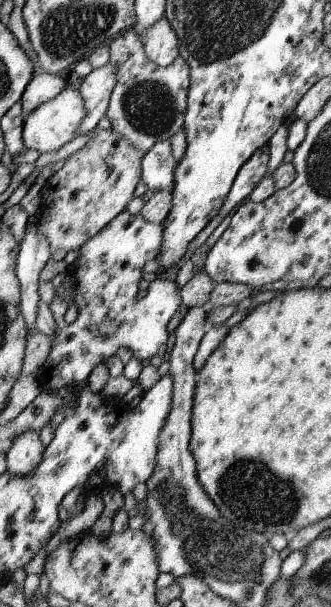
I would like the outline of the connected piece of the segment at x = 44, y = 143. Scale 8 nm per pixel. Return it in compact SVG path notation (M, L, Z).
M66 86L56 98L38 106L36 111L25 118L22 132L24 144L26 148L36 150L41 154L58 152L77 136L78 128L81 127L85 116L85 98L79 90L72 90Z

